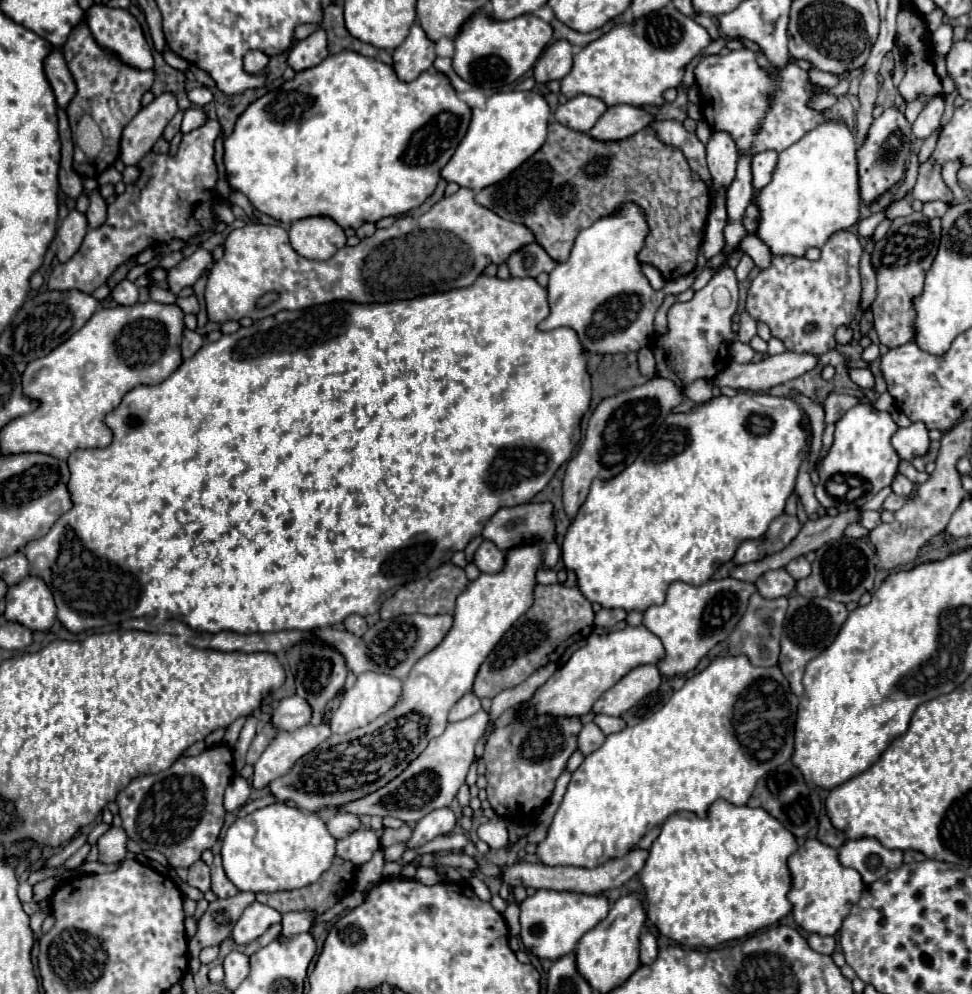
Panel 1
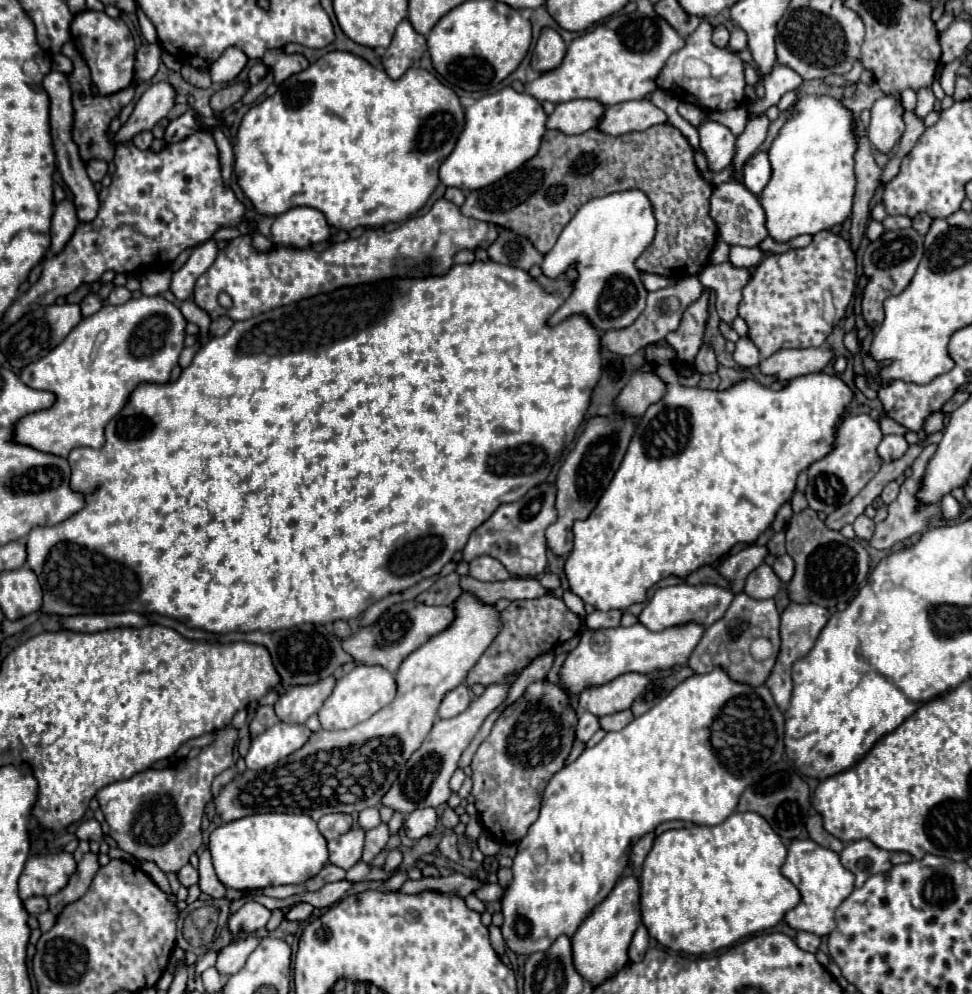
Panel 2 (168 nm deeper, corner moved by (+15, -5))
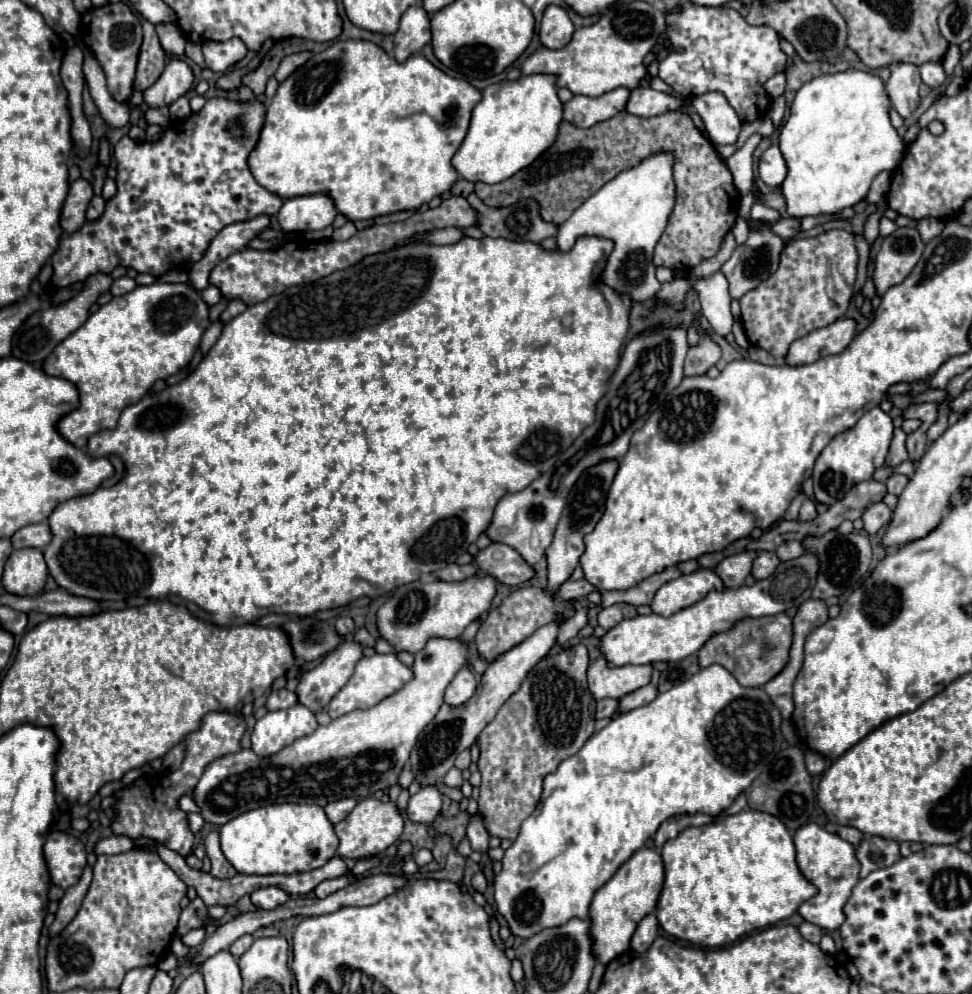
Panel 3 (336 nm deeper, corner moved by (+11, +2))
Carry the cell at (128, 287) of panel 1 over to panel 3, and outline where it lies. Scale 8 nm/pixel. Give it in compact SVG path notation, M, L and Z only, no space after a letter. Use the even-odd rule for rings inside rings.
M122 276L122 278L114 280L110 292L112 292L112 296L122 296L122 294L128 294L130 290L134 290L134 288L136 288L136 282L130 276Z

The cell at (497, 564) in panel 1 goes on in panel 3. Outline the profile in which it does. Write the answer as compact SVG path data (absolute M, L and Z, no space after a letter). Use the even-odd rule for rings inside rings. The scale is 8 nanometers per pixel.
M490 544L488 548L480 550L476 564L482 572L492 574L496 580L508 586L518 586L536 576L534 568L506 544Z

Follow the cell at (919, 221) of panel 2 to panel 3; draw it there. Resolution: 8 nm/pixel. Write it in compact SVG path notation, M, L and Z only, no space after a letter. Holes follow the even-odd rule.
M922 218L918 222L918 232L920 232L924 244L928 244L932 238L936 238L942 230L944 230L944 222L938 218Z

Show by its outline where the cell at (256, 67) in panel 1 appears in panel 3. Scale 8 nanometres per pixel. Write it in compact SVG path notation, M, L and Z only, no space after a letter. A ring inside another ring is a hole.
M232 38L226 42L204 42L201 46L206 66L214 72L226 72L246 56L246 46L240 38Z

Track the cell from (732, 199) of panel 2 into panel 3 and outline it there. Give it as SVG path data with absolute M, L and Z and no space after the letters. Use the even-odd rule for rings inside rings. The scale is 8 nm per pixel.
M782 218L780 222L776 224L770 224L770 228L782 236L784 240L792 240L798 232L800 232L800 220L798 218Z

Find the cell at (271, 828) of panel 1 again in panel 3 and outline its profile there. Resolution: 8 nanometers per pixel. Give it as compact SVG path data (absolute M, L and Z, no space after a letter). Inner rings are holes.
M272 804L224 824L220 844L228 862L242 874L294 874L320 868L336 856L338 836L324 808L316 804Z

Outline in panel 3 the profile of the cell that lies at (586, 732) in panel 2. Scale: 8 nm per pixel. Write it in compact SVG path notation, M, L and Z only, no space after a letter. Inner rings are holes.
M604 698L598 702L596 706L596 718L610 718L616 714L618 710L618 702L620 700L612 700L612 698Z

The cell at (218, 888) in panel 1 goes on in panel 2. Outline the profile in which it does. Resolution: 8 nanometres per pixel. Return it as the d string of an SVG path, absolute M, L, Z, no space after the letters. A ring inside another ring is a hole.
M202 851L200 853L200 867L198 867L198 873L200 873L200 891L218 899L218 897L224 897L226 895L226 887L218 881L216 873L214 873L214 867L212 867L212 861L210 861L210 851Z

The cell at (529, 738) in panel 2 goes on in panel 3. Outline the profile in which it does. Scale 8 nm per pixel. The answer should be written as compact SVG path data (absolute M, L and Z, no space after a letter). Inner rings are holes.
M584 644L560 648L558 654L542 658L526 676L520 690L510 696L510 700L498 710L496 718L480 732L480 760L478 770L482 772L478 816L490 836L510 838L518 836L520 824L536 810L542 794L542 780L546 774L554 772L564 758L576 754L584 742L594 734L594 710L596 698L588 692L586 670L588 670L588 650Z

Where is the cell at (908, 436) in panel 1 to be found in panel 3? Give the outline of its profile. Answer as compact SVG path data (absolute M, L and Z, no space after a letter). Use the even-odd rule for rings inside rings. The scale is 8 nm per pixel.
M896 428L894 430L894 438L892 438L892 444L890 444L890 452L886 456L886 466L898 466L902 464L904 460L908 460L908 450L906 450L906 434L902 428Z

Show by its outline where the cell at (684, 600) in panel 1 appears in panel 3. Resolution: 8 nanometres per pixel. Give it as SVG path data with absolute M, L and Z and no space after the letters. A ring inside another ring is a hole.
M700 568L692 574L684 574L676 580L666 582L652 600L652 610L660 616L672 616L682 608L688 608L702 600L710 590L724 590L722 580L706 568Z

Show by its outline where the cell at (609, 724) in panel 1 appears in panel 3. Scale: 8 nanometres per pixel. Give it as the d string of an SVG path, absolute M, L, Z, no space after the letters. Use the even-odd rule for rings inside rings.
M654 676L652 678L652 682L650 684L646 684L644 688L638 688L636 692L630 692L628 696L624 696L622 700L620 700L620 712L624 714L624 712L630 712L632 708L640 708L640 706L644 706L644 704L650 704L654 698L658 696L658 676Z

